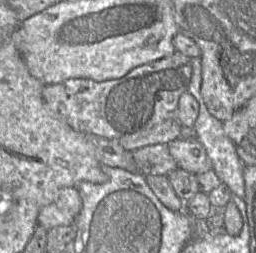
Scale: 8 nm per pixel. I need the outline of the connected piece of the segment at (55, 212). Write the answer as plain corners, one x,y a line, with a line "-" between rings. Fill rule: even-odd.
65,187
58,191
52,203
39,211
37,221
47,230
72,225
81,208
82,200
76,187

